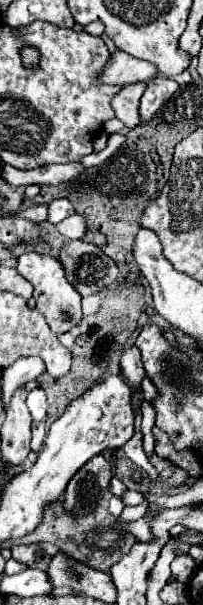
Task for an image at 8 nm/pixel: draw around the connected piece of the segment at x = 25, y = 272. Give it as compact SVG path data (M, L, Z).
M25 253L17 261L19 261L17 273L33 285L33 297L37 301L37 309L45 315L45 321L51 327L51 331L55 335L61 335L71 327L75 327L81 321L81 295L65 279L63 265L55 257L39 255L39 253Z

